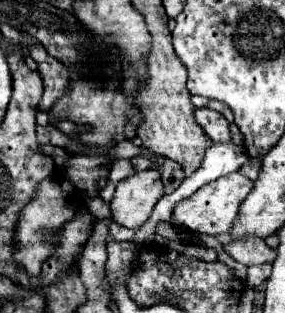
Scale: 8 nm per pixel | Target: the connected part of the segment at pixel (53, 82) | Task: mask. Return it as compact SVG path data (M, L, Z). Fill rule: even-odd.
M28 44L28 52L38 62L38 72L44 80L44 94L38 104L38 110L50 112L56 100L70 92L70 72L62 62L56 62L56 58L52 58L40 44Z

